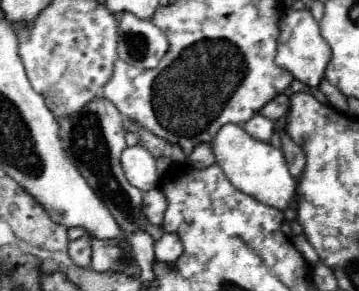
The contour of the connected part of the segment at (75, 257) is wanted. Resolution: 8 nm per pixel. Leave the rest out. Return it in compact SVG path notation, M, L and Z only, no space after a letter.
M84 235L84 237L80 237L80 239L76 239L76 241L72 241L72 243L68 245L68 255L70 255L70 259L72 259L76 265L80 265L80 267L88 267L88 265L90 265L92 247L88 245L88 241L92 241L92 237Z

